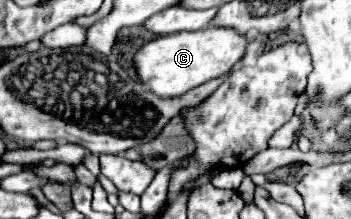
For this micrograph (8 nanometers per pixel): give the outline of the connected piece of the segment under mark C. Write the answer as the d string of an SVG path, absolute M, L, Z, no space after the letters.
M208 26L194 32L176 32L158 36L140 46L140 50L134 54L132 66L136 70L138 82L144 84L150 92L160 98L174 98L212 78L228 74L240 64L246 52L246 44L248 40L230 28Z

